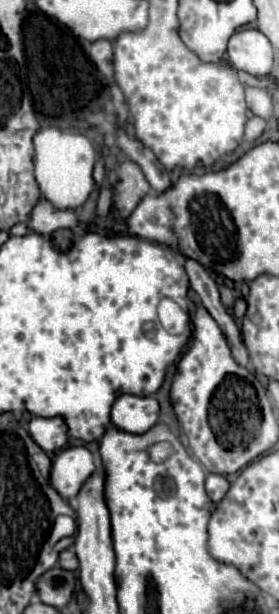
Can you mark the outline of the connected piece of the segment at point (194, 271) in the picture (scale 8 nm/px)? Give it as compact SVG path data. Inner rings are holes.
M184 256L184 268L186 268L186 274L190 278L190 286L198 294L200 302L206 306L206 310L212 314L212 318L220 324L220 328L222 328L222 332L224 332L224 336L228 340L228 346L232 350L234 360L240 366L248 366L248 362L250 362L248 350L242 344L240 330L238 330L236 322L232 320L232 316L226 312L226 308L220 302L220 294L218 294L216 282L212 280L212 276L206 272L206 268L198 260L192 260L192 258Z

